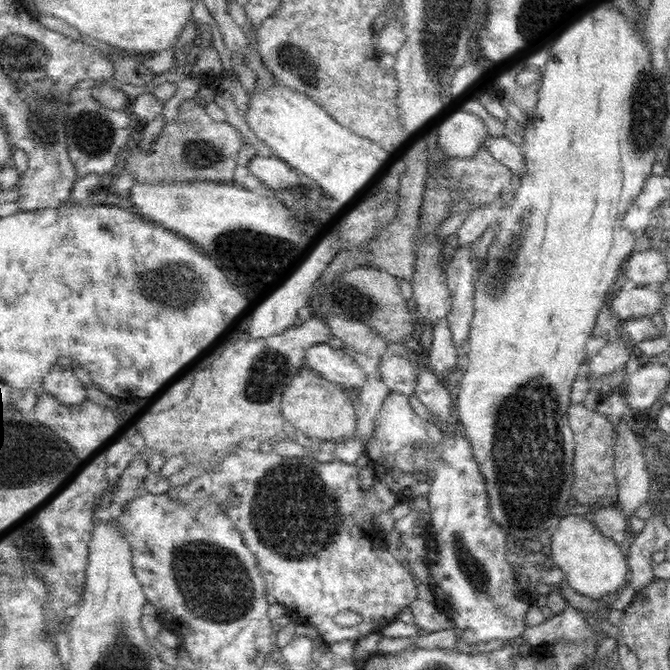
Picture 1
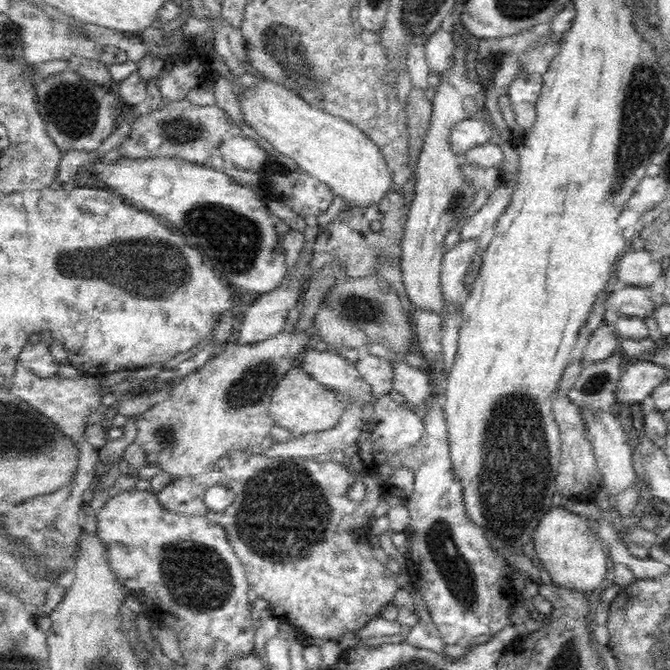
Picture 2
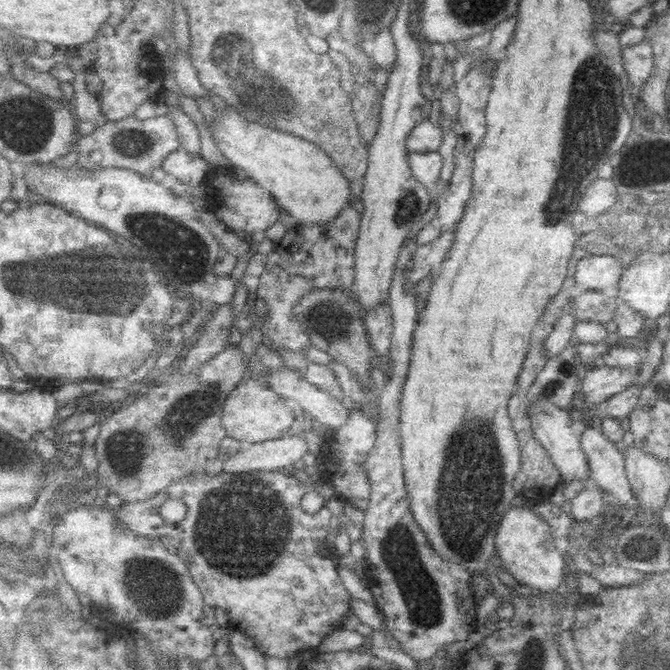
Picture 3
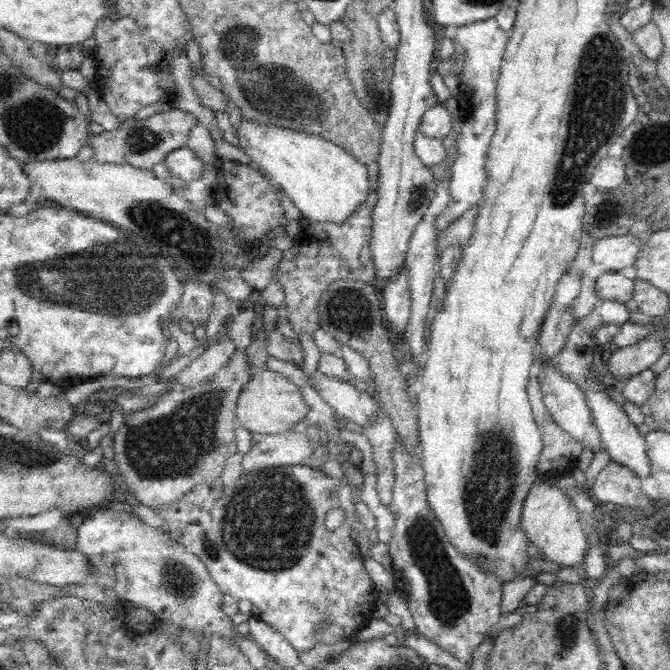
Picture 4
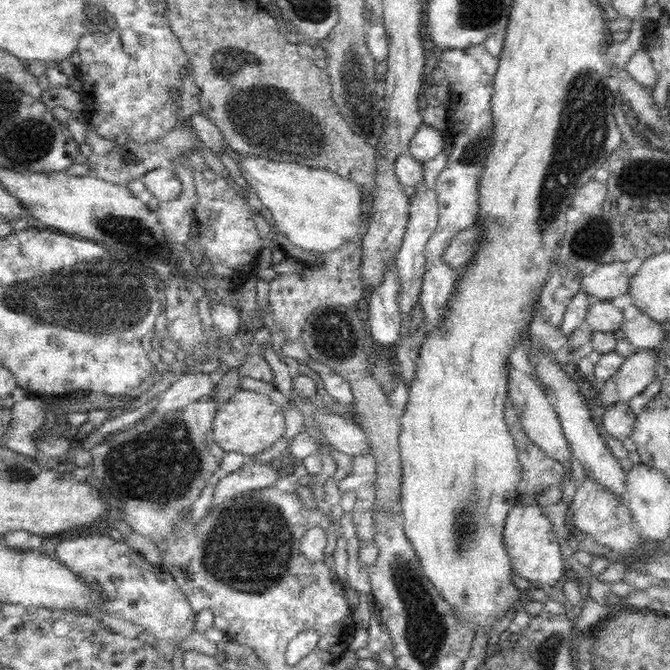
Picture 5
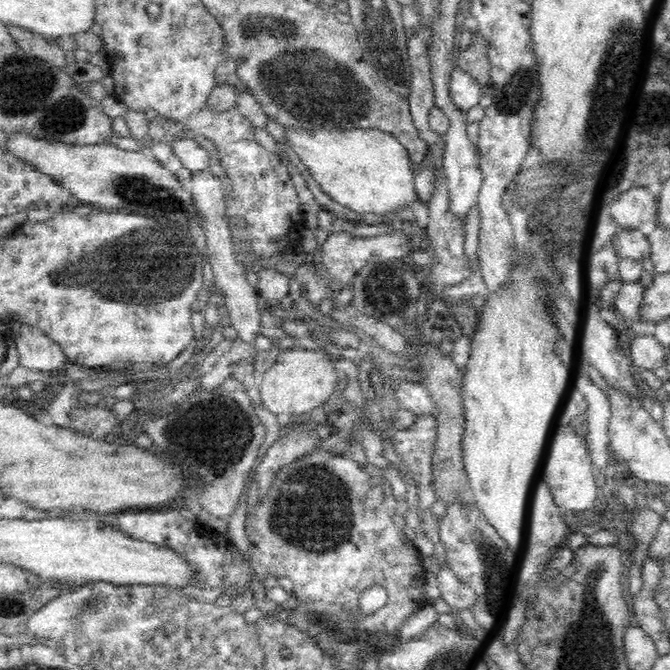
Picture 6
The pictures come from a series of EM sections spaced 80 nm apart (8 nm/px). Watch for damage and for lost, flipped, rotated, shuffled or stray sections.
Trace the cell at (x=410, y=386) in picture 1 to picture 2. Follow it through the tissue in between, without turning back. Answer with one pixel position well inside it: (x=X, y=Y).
(x=380, y=374)

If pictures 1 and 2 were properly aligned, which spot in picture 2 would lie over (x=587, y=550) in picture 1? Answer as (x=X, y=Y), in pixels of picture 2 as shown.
(x=567, y=548)

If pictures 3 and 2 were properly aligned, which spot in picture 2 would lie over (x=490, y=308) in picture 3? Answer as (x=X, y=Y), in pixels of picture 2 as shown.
(x=538, y=302)

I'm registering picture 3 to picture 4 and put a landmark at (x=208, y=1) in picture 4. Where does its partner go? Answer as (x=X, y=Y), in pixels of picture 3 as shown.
(x=204, y=7)

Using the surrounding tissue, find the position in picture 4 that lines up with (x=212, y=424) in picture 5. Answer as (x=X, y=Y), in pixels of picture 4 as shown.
(x=232, y=404)

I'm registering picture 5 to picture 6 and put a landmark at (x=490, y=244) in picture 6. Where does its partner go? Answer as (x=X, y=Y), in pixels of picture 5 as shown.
(x=439, y=294)

